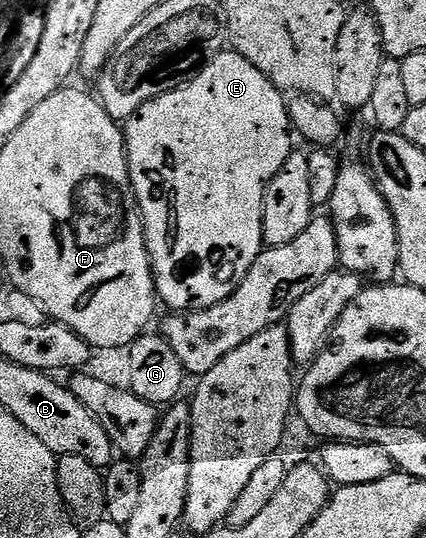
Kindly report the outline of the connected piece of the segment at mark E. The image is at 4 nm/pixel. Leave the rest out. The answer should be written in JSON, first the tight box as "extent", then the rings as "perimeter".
{"extent":[124,49,292,313],"perimeter":[[[223,49],[213,61],[192,81],[140,105],[140,109],[131,119],[125,120],[124,134],[126,137],[126,160],[130,170],[130,180],[134,196],[138,202],[138,211],[142,215],[142,224],[146,234],[146,248],[150,254],[150,268],[154,274],[154,289],[157,298],[174,313],[185,313],[187,311],[203,311],[220,301],[224,301],[241,285],[248,269],[256,261],[256,257],[262,254],[264,244],[262,242],[262,214],[264,213],[264,193],[266,186],[280,173],[284,161],[288,161],[292,144],[290,135],[290,108],[288,99],[283,92],[279,91],[252,61],[248,61],[243,55],[239,55],[233,49]]]}

